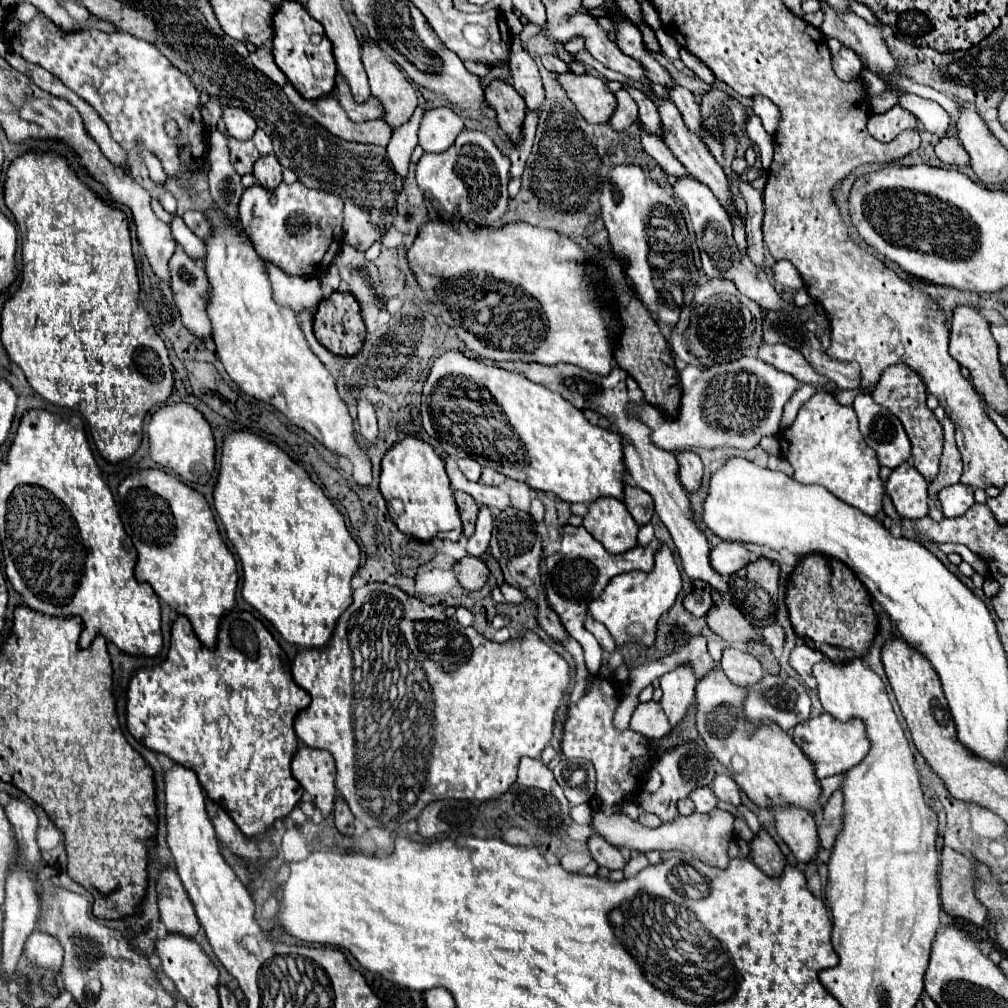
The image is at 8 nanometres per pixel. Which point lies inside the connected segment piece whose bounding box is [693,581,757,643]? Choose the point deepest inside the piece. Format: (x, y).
(723, 618)

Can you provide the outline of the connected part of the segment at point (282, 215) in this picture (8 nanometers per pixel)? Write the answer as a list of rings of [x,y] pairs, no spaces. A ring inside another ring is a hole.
[[[299,181],[293,185],[281,183],[275,189],[265,189],[259,183],[247,187],[241,195],[239,219],[261,257],[277,265],[289,277],[323,273],[333,263],[343,243],[341,197],[309,189]]]

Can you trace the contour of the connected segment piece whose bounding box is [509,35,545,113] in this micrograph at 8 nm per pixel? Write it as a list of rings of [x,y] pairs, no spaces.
[[[517,35],[511,41],[509,67],[511,67],[511,85],[525,99],[527,111],[529,113],[539,111],[541,103],[545,101],[545,91],[543,91],[543,85],[541,85],[541,77],[539,77],[535,61],[521,47],[521,41],[519,41]]]

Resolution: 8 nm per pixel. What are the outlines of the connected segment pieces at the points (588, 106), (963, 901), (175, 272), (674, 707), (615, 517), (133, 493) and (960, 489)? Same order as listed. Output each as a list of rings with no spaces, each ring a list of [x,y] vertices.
[[[557,73],[555,81],[575,103],[577,111],[585,117],[585,121],[605,123],[615,111],[615,95],[599,77],[593,77],[589,73]]]
[[[943,847],[941,851],[941,907],[951,919],[965,919],[981,927],[987,913],[973,895],[973,859]]]
[[[177,245],[171,261],[171,291],[181,311],[183,325],[197,337],[211,335],[211,323],[205,313],[207,305],[207,277],[203,273],[203,261],[187,257],[181,245]]]
[[[679,667],[671,673],[665,673],[659,679],[659,683],[661,683],[661,691],[663,691],[659,705],[663,707],[671,727],[675,727],[677,723],[681,723],[685,719],[687,709],[695,701],[697,681],[693,677],[691,667]]]
[[[615,497],[595,499],[583,517],[583,527],[609,553],[625,553],[637,545],[639,525],[633,521],[623,501]]]
[[[141,469],[119,483],[119,513],[137,549],[135,577],[185,615],[195,635],[213,647],[219,619],[235,603],[237,569],[205,497],[159,469]]]
[[[963,483],[943,487],[939,491],[939,503],[943,505],[943,513],[949,519],[961,517],[975,501],[973,501],[973,487],[967,487]]]

